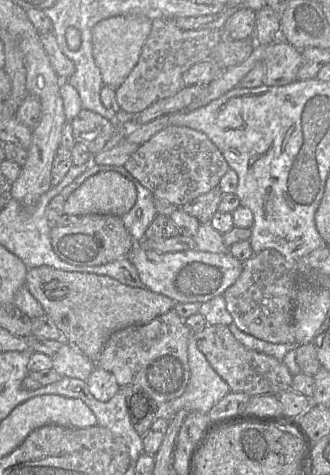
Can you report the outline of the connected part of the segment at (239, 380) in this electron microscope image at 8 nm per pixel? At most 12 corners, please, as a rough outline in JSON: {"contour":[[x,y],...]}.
{"contour":[[226,325],[194,333],[231,392],[291,390],[287,366],[247,349]]}

